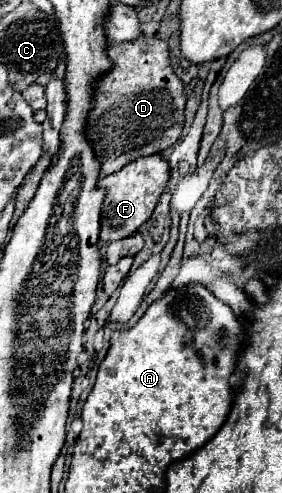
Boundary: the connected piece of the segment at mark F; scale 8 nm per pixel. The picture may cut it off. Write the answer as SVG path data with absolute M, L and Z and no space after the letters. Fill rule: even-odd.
M152 154L148 158L138 158L126 164L122 170L100 178L98 188L106 190L106 198L102 204L102 218L100 218L102 222L100 242L110 244L138 232L138 228L152 216L168 180L170 180L170 164L158 154Z

